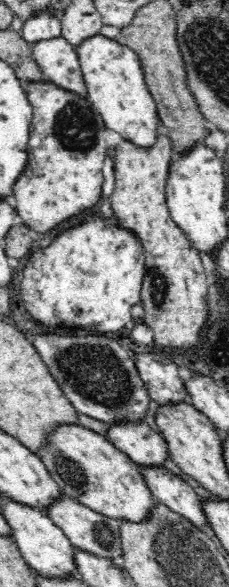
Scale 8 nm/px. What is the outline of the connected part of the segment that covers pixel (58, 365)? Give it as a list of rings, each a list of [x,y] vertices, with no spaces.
[[[33,333],[31,342],[69,403],[79,412],[108,424],[143,421],[152,399],[137,371],[132,350],[94,333],[86,336]]]

